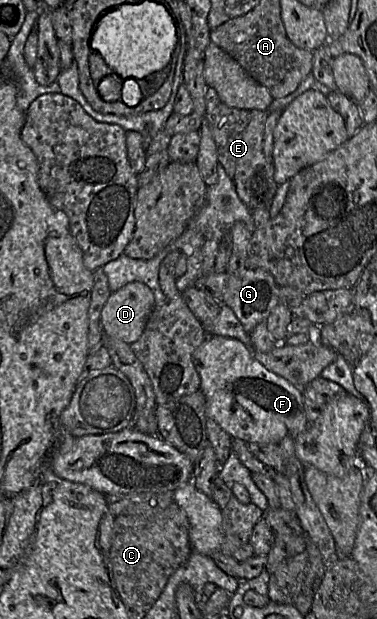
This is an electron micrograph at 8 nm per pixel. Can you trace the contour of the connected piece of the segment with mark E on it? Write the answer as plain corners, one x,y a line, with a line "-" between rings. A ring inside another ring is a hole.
208,87
206,92
205,121
211,131
217,147
218,163
223,166
229,178
233,181
239,199
250,209
269,208
278,184
274,180
272,162
267,162
263,152
263,137
267,111
257,109
237,109
225,105
217,92

